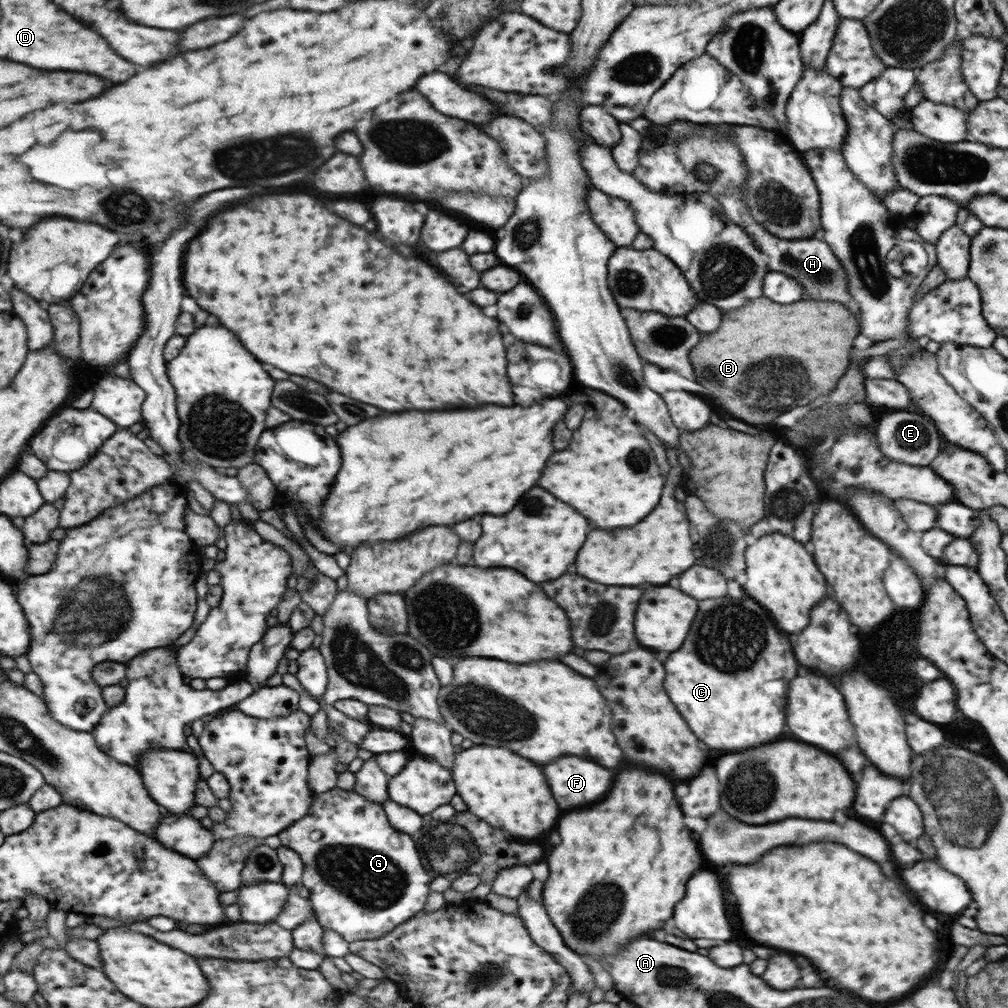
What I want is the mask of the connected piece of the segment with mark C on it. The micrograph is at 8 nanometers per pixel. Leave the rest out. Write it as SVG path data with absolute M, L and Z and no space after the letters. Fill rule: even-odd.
M727 596L699 602L699 618L683 642L683 650L675 650L665 660L663 689L677 712L687 722L689 730L695 730L707 746L715 750L745 750L759 744L779 740L785 726L787 682L797 674L797 662L793 658L787 638L775 628L769 614L755 604L754 599L729 600Z

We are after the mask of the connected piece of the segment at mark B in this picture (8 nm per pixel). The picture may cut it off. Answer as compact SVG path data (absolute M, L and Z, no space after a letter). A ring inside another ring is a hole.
M755 298L755 302L747 302L743 310L725 312L719 328L711 334L705 334L699 340L699 346L691 349L689 358L692 366L695 364L695 382L701 384L707 394L719 402L719 406L723 406L725 412L747 424L753 424L753 414L775 412L779 416L789 408L805 406L813 398L831 392L839 376L845 372L851 340L855 336L857 318L839 302L803 300L795 302L795 306L779 306L769 298Z

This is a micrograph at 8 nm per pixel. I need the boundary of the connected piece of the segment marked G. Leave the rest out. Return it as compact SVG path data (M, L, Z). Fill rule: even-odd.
M333 788L331 791L317 794L314 805L311 806L310 813L307 814L305 818L295 822L293 826L289 826L289 828L281 834L278 834L278 838L281 840L281 844L292 848L301 855L305 869L302 884L311 890L312 907L319 922L324 926L325 930L329 929L339 932L339 934L345 937L347 942L352 943L355 941L378 939L384 936L397 925L410 920L415 913L419 913L423 909L423 904L425 904L425 900L427 900L427 896L430 893L429 883L434 876L421 864L421 859L419 859L419 855L417 855L417 848L415 848L413 839L409 838L407 834L395 830L395 828L391 826L381 804L365 799L355 791Z

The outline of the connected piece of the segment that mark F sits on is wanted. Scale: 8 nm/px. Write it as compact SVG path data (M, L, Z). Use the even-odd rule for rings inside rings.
M565 756L543 766L547 770L547 782L555 790L555 802L559 806L585 806L601 800L613 782L615 772L601 768L581 758Z

